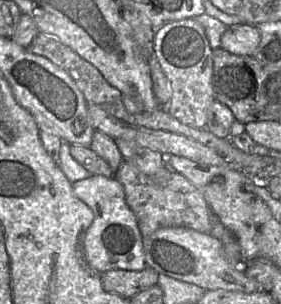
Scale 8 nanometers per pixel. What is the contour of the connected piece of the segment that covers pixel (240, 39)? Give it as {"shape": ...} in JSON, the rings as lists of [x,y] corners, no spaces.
{"shape":[[[243,23],[227,28],[221,37],[221,47],[234,55],[253,56],[260,40],[257,26]]]}

